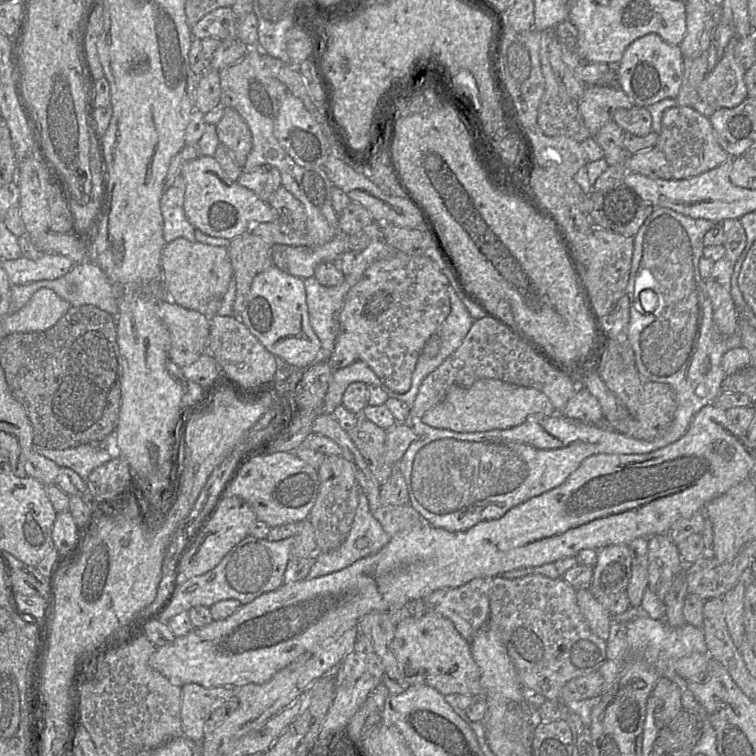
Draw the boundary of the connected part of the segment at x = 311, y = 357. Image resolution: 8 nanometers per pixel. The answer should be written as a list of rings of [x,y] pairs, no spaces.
[[[271,266],[254,277],[239,319],[271,354],[283,359],[292,368],[306,369],[321,356],[320,340],[309,322],[304,280],[281,271],[276,266]]]

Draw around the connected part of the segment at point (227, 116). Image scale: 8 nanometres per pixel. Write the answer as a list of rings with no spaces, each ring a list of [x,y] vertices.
[[[225,107],[216,132],[219,142],[229,149],[236,164],[243,168],[252,149],[252,135],[245,120],[235,109]]]

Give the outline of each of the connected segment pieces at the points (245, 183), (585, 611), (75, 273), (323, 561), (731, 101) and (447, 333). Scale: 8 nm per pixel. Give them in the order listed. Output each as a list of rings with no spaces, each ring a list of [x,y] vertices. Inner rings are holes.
[[[262,165],[251,172],[243,172],[238,184],[254,192],[262,201],[269,204],[271,196],[281,187],[281,176],[276,168]]]
[[[589,589],[576,591],[577,604],[591,631],[600,639],[607,641],[611,626],[611,616],[592,595]]]
[[[77,262],[69,272],[60,278],[40,280],[29,284],[11,285],[10,313],[22,308],[31,296],[41,288],[48,288],[54,291],[60,298],[69,302],[72,307],[94,305],[113,317],[118,315],[120,298],[128,292],[140,293],[145,297],[158,299],[158,302],[165,301],[167,297],[170,297],[162,281],[141,282],[141,284],[120,284],[118,281],[109,279],[101,268],[93,262]]]
[[[359,486],[358,506],[349,534],[337,549],[331,552],[317,550],[315,563],[307,579],[340,571],[361,558],[375,554],[389,542],[390,538],[372,515],[368,499]]]
[[[736,36],[730,39],[723,56],[698,87],[699,99],[714,110],[734,108],[748,97],[744,80],[746,71],[734,53],[738,41]]]
[[[449,285],[449,300],[450,300],[450,305],[451,305],[451,310],[450,310],[450,313],[449,313],[449,315],[447,316],[447,318],[445,319],[445,321],[443,322],[443,324],[441,325],[441,327],[438,329],[438,331],[437,331],[437,333],[436,333],[436,335],[438,335],[438,337],[440,338],[440,349],[439,349],[439,352],[438,352],[438,354],[435,356],[435,357],[427,357],[426,355],[424,355],[424,354],[421,354],[420,355],[420,357],[419,357],[419,359],[418,359],[418,361],[417,361],[417,364],[416,364],[416,367],[415,367],[415,370],[414,370],[414,372],[413,372],[413,375],[412,375],[412,383],[411,383],[411,387],[410,387],[410,389],[406,392],[406,393],[403,393],[403,394],[400,394],[400,393],[397,393],[397,392],[394,392],[393,391],[393,394],[398,394],[398,395],[405,395],[405,394],[409,394],[410,393],[410,391],[411,391],[411,388],[412,388],[412,385],[413,385],[413,378],[415,377],[415,374],[417,373],[417,372],[419,372],[420,371],[420,369],[422,368],[422,367],[424,367],[425,365],[428,365],[428,367],[439,367],[440,366],[440,364],[442,364],[443,363],[443,361],[447,358],[447,357],[449,357],[460,345],[461,345],[461,343],[462,343],[462,340],[464,339],[464,337],[466,336],[466,334],[468,333],[468,331],[470,330],[470,328],[471,328],[471,326],[472,326],[472,324],[473,324],[473,322],[474,322],[474,319],[470,316],[470,314],[469,314],[469,312],[467,311],[467,309],[466,309],[466,307],[465,307],[465,305],[463,304],[463,302],[459,299],[459,297],[457,296],[457,294],[456,294],[456,292],[455,292],[455,290],[451,287],[451,285]]]

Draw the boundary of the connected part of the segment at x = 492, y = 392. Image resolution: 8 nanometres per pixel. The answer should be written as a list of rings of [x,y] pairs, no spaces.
[[[480,379],[470,387],[451,387],[444,400],[428,410],[421,420],[433,428],[471,433],[508,429],[520,425],[530,416],[548,417],[554,413],[552,403],[539,390],[497,379]]]

